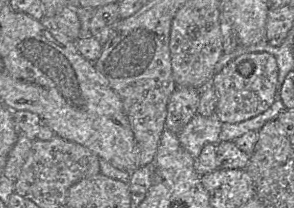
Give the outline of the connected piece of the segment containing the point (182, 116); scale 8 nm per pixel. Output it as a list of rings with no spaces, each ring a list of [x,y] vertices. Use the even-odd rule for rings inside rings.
[[[177,86],[167,104],[165,129],[178,134],[197,113],[200,92],[194,87]]]

